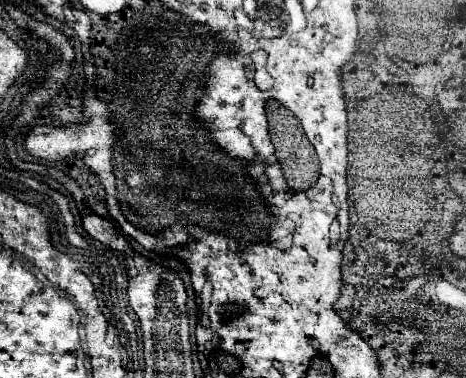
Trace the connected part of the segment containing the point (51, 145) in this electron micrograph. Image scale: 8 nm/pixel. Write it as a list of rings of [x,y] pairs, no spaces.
[[[83,92],[83,120],[77,122],[77,124],[69,124],[69,126],[35,126],[29,130],[29,134],[25,136],[23,140],[23,148],[27,154],[35,158],[41,158],[41,160],[55,164],[61,162],[63,158],[69,158],[69,156],[85,156],[87,150],[93,150],[93,158],[91,158],[91,170],[97,174],[101,186],[105,188],[105,204],[107,204],[107,210],[113,219],[113,221],[119,224],[119,228],[124,232],[123,234],[136,240],[146,250],[161,250],[167,246],[165,242],[165,236],[151,236],[151,234],[145,234],[141,230],[137,230],[134,226],[131,226],[119,208],[119,202],[117,197],[117,185],[116,178],[113,176],[113,124],[109,122],[109,110],[107,106],[97,100],[91,92]]]

